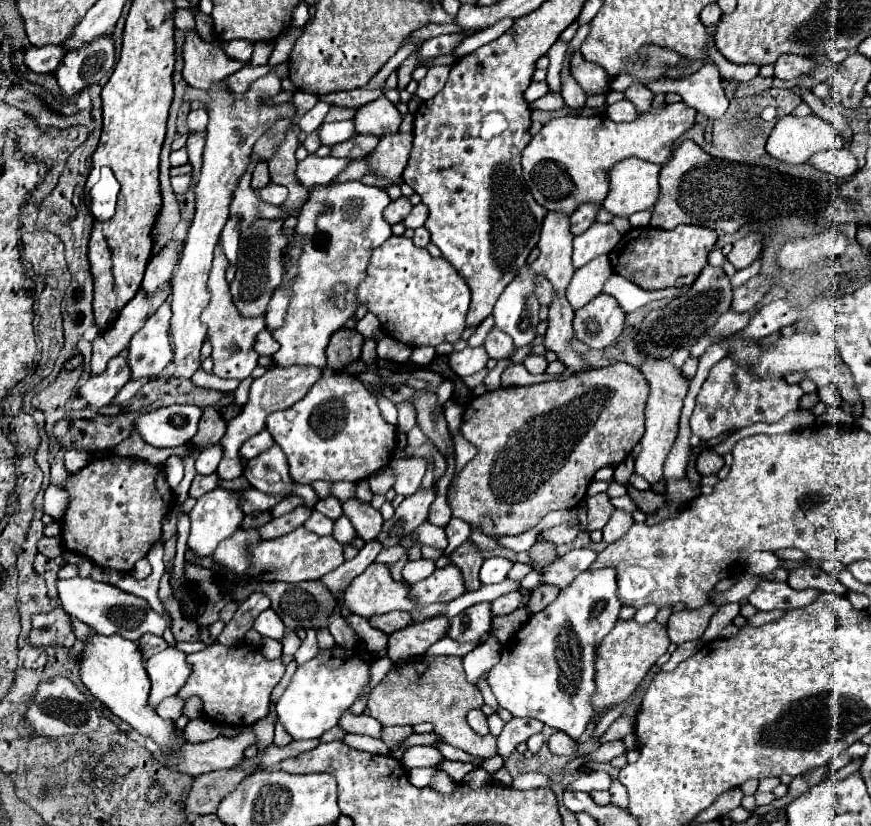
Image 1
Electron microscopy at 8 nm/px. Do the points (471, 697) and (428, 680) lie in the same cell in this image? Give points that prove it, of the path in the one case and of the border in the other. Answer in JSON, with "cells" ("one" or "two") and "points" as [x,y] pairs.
{"cells":"one","points":[[450,690]]}

